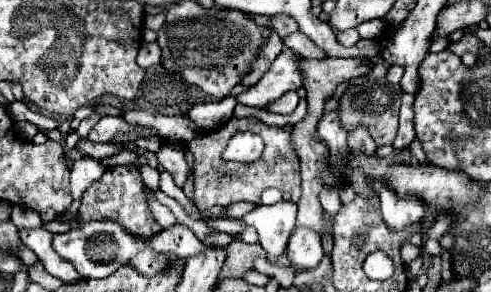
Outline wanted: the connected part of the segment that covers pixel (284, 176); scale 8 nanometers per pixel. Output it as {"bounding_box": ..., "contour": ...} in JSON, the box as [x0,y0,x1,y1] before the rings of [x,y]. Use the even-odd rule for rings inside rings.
{"bounding_box":[185,117,301,210],"contour":[[[231,117],[229,122],[217,130],[207,132],[205,136],[199,136],[187,144],[185,150],[191,150],[195,156],[195,192],[193,200],[199,210],[211,208],[215,204],[229,206],[233,202],[259,202],[261,192],[265,188],[279,188],[281,192],[291,194],[291,200],[297,202],[301,198],[301,176],[299,176],[299,156],[295,148],[291,146],[291,134],[283,128],[277,126],[267,126],[261,120],[255,118],[241,118],[241,120]],[[255,130],[261,134],[265,146],[263,156],[253,162],[253,164],[243,164],[243,162],[225,162],[221,158],[221,152],[225,150],[229,139],[237,132],[247,132]]]}

